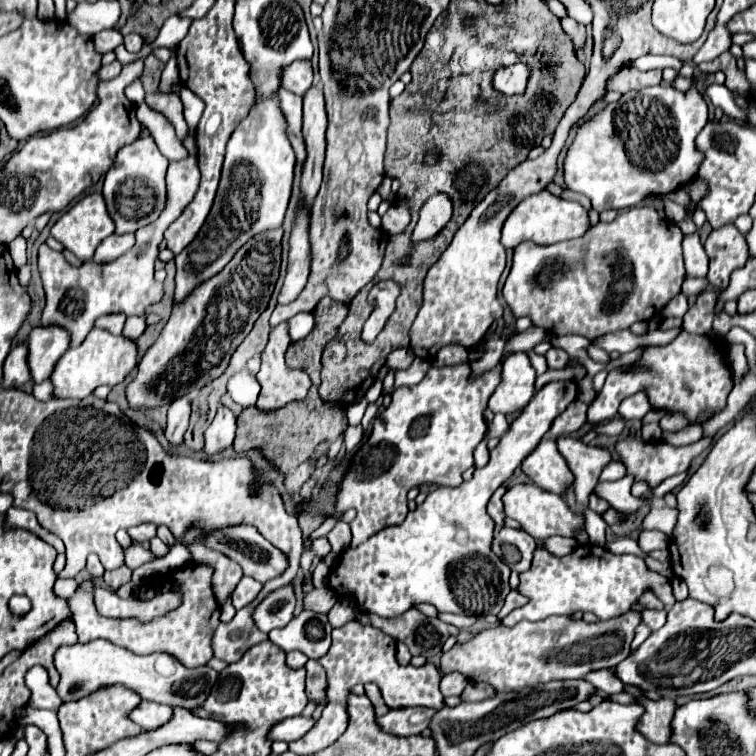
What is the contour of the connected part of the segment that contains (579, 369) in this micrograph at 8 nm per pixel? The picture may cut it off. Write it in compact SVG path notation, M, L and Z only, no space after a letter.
M582 364L564 368L564 370L552 370L552 368L548 368L542 376L536 378L536 390L540 390L544 384L548 384L552 380L574 380L574 382L578 382L582 376L586 376L586 368Z

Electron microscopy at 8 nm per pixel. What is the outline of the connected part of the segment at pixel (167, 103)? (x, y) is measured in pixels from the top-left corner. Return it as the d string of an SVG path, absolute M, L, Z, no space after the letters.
M162 92L146 94L144 102L150 104L152 110L158 110L160 114L162 112L166 114L168 122L176 128L176 136L180 140L188 134L188 126L186 126L184 116L182 116L182 102L180 102L180 96L178 94L162 94Z

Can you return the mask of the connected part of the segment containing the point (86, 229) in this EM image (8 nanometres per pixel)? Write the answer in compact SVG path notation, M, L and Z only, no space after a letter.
M88 194L52 226L52 236L80 260L92 260L98 244L114 234L102 194Z

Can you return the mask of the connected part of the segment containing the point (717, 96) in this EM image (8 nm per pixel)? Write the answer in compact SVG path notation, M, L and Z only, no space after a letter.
M710 84L706 88L706 94L710 96L712 104L715 104L716 108L720 108L724 112L724 116L732 118L732 120L738 122L746 122L748 124L748 112L740 106L736 106L730 90L726 86L718 86L718 84Z

